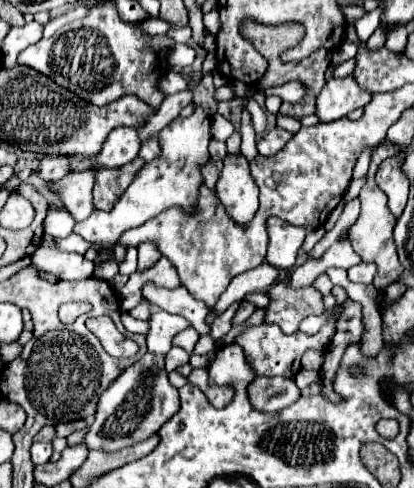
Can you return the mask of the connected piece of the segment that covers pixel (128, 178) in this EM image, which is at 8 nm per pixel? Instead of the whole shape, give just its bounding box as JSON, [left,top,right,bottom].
[94,158,146,210]

